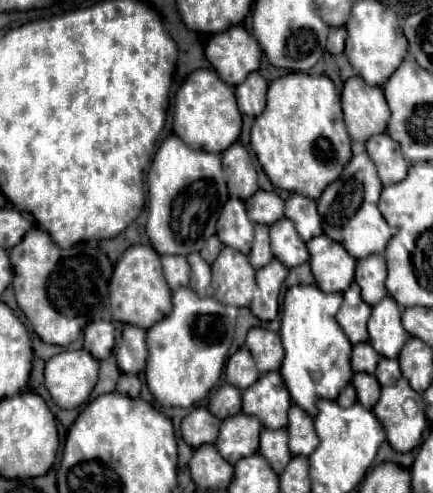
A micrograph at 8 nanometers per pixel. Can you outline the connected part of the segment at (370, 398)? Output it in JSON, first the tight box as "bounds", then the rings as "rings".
{"bounds":[353,374,381,410],"rings":[[[355,374],[353,376],[353,386],[355,386],[355,390],[357,390],[357,398],[359,398],[359,402],[367,408],[367,410],[371,410],[375,404],[377,404],[377,400],[379,400],[379,396],[381,396],[381,384],[375,380],[375,376],[373,374]]]}

